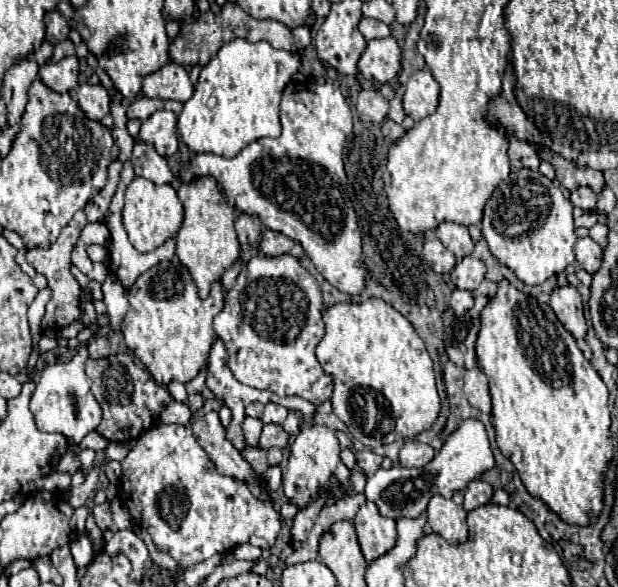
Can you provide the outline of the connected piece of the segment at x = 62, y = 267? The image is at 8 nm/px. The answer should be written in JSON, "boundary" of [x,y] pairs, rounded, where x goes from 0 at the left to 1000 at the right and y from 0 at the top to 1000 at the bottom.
{"boundary":[[[126,358],[126,365],[120,365],[120,371],[100,388],[100,399],[91,405],[91,412],[78,426],[71,426],[71,422],[42,426],[45,450],[52,450],[61,467],[74,470],[78,491],[84,494],[84,508],[74,518],[74,535],[65,549],[68,562],[74,562],[74,555],[81,555],[81,562],[100,562],[100,559],[113,555],[120,545],[126,545],[126,538],[129,538],[129,497],[133,494],[129,494],[129,484],[123,480],[123,474],[113,467],[113,429],[136,385],[139,385],[139,365],[136,365],[136,358]]]}

